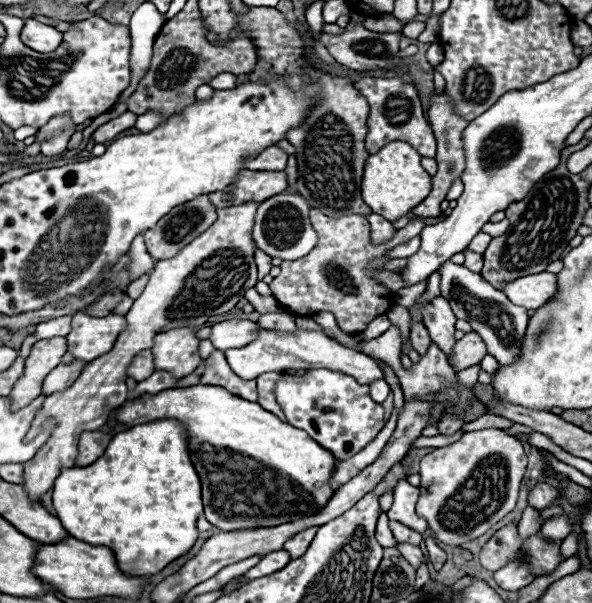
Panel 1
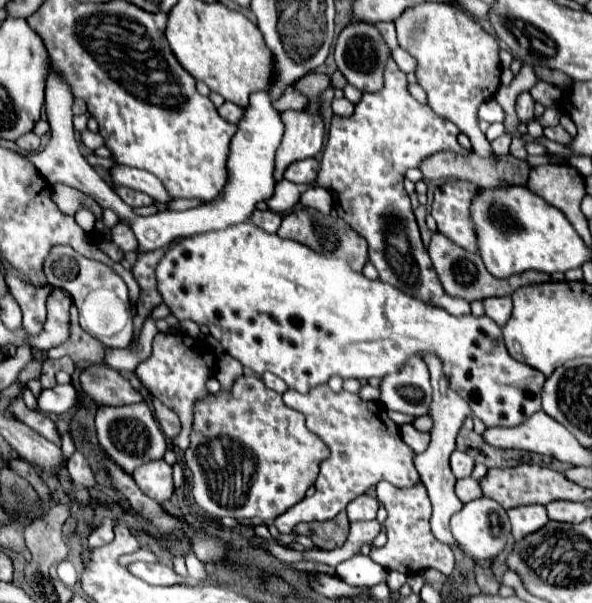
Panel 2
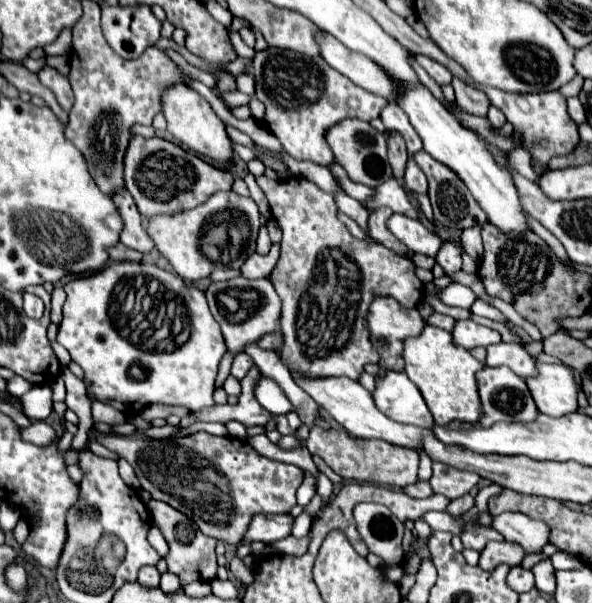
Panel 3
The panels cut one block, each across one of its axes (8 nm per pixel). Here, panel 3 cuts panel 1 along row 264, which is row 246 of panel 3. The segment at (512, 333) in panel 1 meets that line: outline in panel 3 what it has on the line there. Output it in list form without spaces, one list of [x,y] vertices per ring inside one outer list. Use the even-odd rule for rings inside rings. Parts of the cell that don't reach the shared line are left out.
[[[454,240],[444,242],[440,252],[436,254],[436,262],[444,268],[446,274],[454,274],[462,270],[462,246]]]

